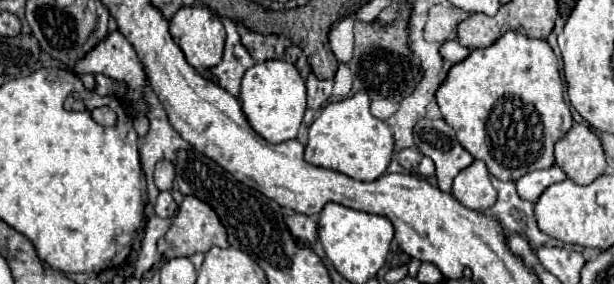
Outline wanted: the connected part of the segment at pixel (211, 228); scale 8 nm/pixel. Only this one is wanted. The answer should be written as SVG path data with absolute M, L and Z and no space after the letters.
M186 196L184 202L180 204L180 210L178 210L170 230L158 242L158 248L160 248L162 256L170 260L170 258L176 258L176 256L192 256L196 252L208 252L210 246L228 248L226 228L218 220L218 214L204 200L198 200L196 196Z

